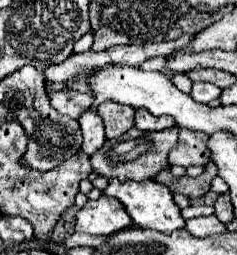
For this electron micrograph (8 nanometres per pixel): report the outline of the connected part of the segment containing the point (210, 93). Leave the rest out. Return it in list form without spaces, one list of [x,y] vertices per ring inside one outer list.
[[[194,82],[192,86],[192,92],[190,96],[196,100],[196,102],[202,102],[202,104],[208,104],[212,100],[216,100],[220,96],[220,88],[214,86],[214,84],[206,84],[206,82]]]

